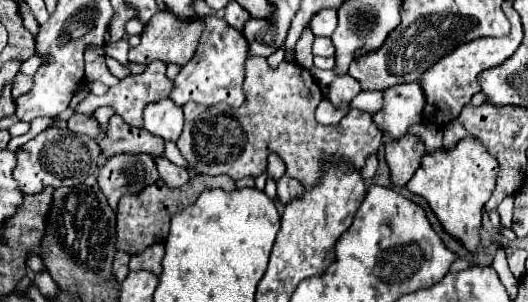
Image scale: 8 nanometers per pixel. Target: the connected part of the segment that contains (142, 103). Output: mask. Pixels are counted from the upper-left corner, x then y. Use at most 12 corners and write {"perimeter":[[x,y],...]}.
{"perimeter":[[154,61],[102,97],[84,97],[54,119],[68,121],[110,105],[128,125],[142,127],[144,107],[166,99],[172,81]]}

